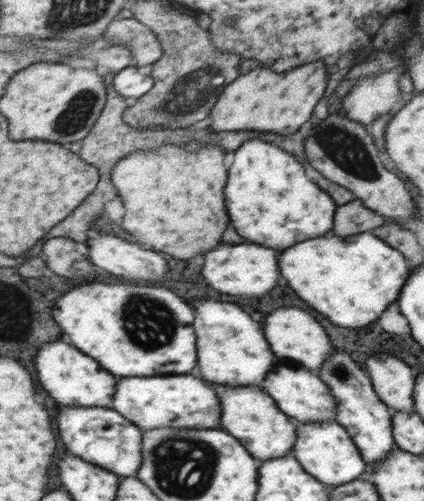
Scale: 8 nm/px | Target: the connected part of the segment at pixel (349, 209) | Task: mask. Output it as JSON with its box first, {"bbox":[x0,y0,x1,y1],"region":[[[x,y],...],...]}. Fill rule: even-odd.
{"bbox":[332,199,386,237],"region":[[[353,199],[351,202],[339,206],[334,215],[332,233],[339,237],[353,236],[367,232],[381,226],[386,219],[379,213],[367,208],[362,200]]]}

